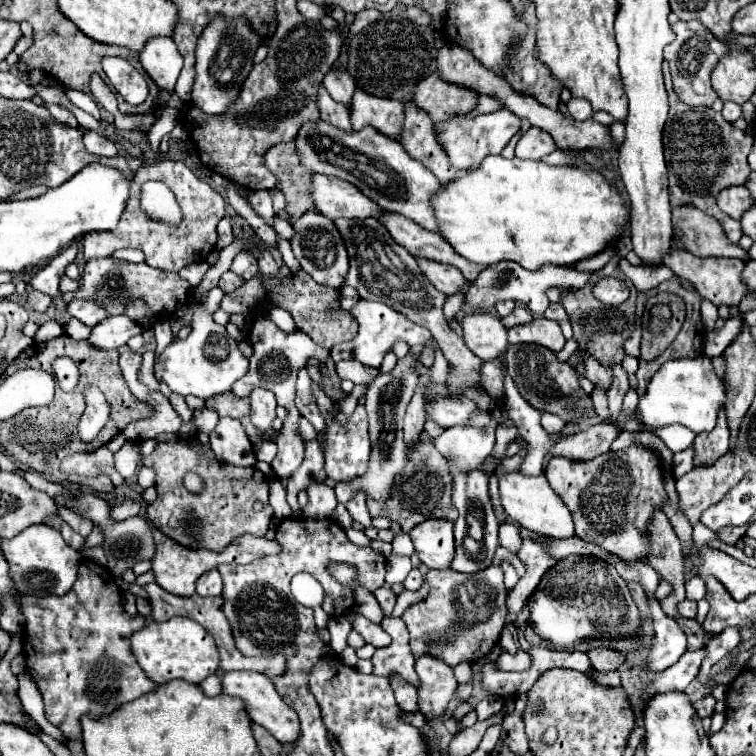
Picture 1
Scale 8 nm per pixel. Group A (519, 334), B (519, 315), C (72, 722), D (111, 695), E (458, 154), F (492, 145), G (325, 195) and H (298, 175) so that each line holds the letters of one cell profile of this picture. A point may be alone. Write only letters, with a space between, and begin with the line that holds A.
A
B
C D
E F
G
H

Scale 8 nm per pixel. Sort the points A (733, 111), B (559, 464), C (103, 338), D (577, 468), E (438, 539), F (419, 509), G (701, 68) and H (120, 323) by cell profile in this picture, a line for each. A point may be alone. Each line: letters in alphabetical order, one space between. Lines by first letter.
A
B D
C H
E
F
G

